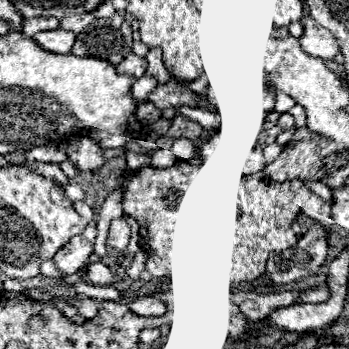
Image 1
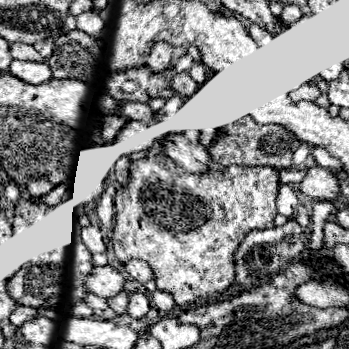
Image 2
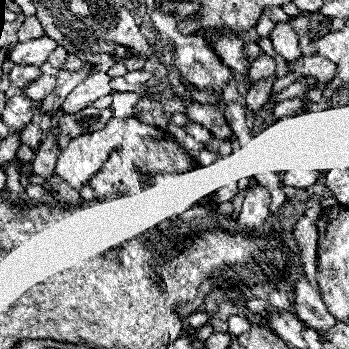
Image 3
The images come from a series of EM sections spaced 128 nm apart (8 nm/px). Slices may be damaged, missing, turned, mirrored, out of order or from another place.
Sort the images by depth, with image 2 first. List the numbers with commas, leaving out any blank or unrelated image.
2, 1, 3

